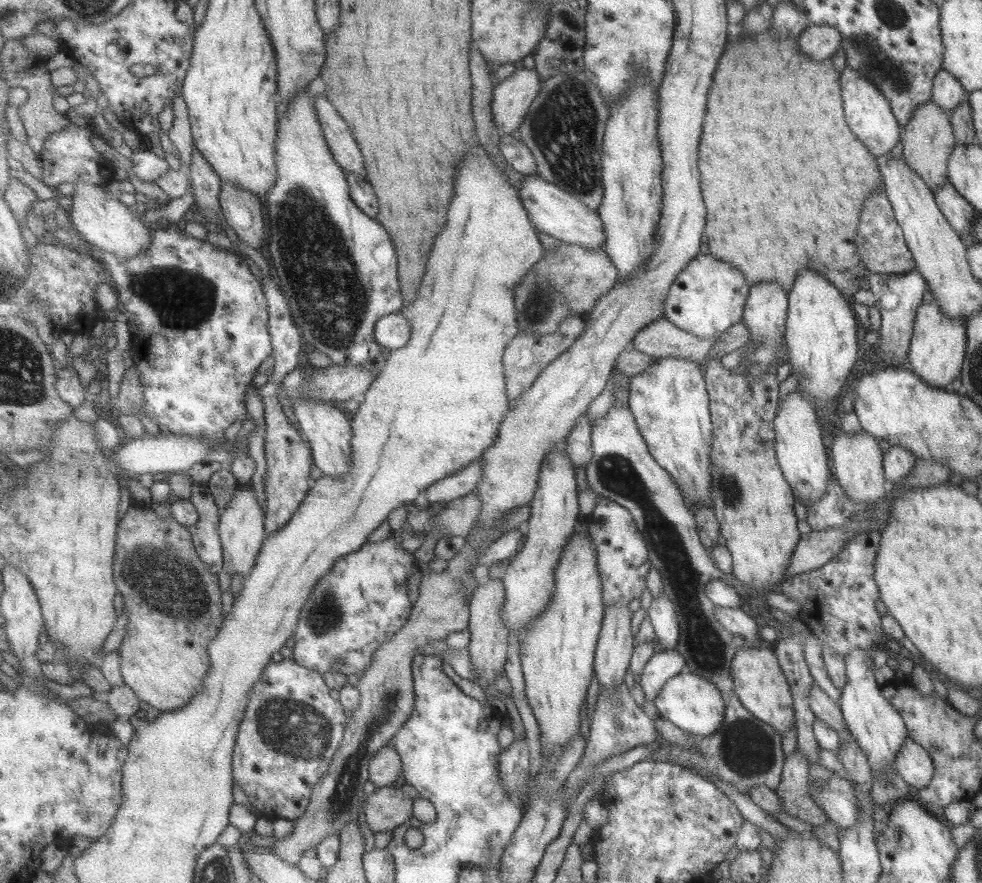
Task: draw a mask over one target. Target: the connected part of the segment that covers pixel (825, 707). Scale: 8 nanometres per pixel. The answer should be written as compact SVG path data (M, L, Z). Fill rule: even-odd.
M816 683L813 684L809 694L809 705L817 718L826 721L827 725L839 734L840 744L845 744L849 732L843 719L841 707Z

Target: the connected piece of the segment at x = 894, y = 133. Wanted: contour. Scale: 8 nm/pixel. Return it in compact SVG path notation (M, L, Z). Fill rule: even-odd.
M846 67L841 72L841 76L840 84L842 84L844 112L846 112L848 126L872 153L872 156L878 159L888 154L900 140L899 122L892 112L890 103L884 99L884 95L875 87L875 84L861 76L859 72Z

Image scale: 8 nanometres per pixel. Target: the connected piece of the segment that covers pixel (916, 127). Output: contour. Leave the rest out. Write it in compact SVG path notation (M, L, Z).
M931 101L920 105L912 115L912 118L905 126L903 140L903 159L904 162L913 169L927 187L935 193L947 180L947 166L949 156L958 144L951 125L950 112L936 107Z

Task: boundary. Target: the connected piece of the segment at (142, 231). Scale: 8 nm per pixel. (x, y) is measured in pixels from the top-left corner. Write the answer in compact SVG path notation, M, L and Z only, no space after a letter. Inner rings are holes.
M76 182L76 185L75 204L69 216L73 226L86 240L119 256L120 260L138 256L153 245L154 226L145 223L134 207L124 204L116 192L108 193L104 184Z

